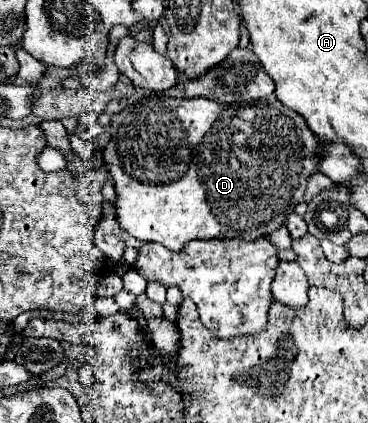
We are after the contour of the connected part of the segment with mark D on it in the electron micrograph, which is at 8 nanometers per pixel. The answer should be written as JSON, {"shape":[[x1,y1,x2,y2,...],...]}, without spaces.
{"shape":[[150,93,148,97,128,105,122,113,112,115,110,123,110,143,104,149,104,163,108,167,110,177,114,179,116,185,116,213,118,221,124,231,128,231,132,237,138,241,148,241,148,243,162,243,164,247,172,251,182,251,186,243,194,239,244,239,244,241,256,241,272,231,276,231,284,219,294,213,294,205,304,201,304,191,306,191,306,181,312,173,318,171,316,163,316,151,318,151,318,139,312,135,304,119,284,107,274,95,272,99,262,99,262,101,252,101,252,103,212,103,210,99,174,99,166,93]]}

